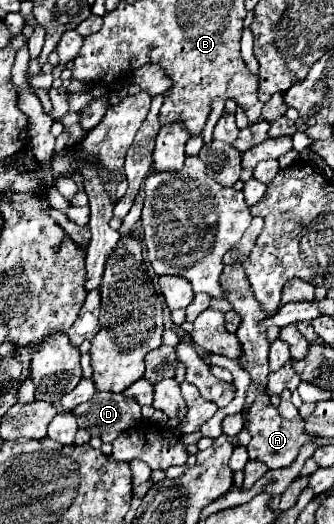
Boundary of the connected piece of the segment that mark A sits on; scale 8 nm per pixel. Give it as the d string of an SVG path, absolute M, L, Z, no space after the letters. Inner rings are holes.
M262 394L262 396L258 396L256 400L254 400L254 404L250 406L250 426L248 426L248 430L250 430L250 434L252 434L252 440L250 440L250 444L248 444L248 448L250 448L250 458L252 460L260 460L260 462L264 462L268 468L288 468L294 460L296 460L296 456L298 456L298 450L304 446L304 444L308 444L308 442L314 442L314 440L318 440L318 436L316 434L308 434L306 430L304 430L304 418L294 418L294 420L284 420L280 414L278 414L278 410L270 404L270 398L266 396L266 394Z

